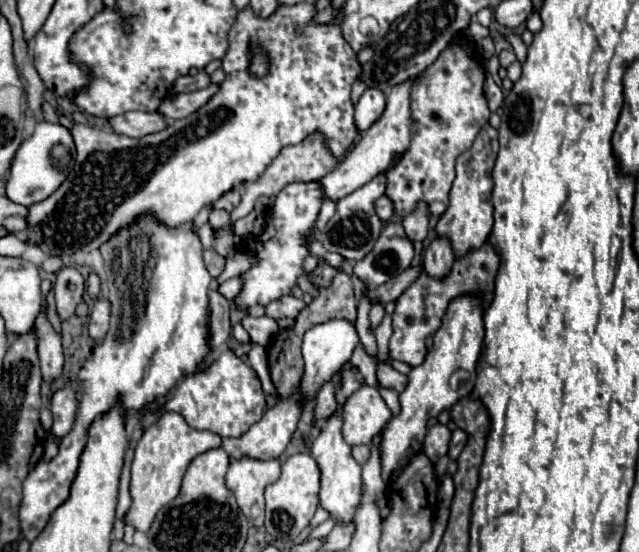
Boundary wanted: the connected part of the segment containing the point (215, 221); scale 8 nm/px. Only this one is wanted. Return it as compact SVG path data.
M212 210L210 218L208 218L208 224L214 230L218 230L218 228L224 228L228 224L228 220L230 220L230 214L226 210Z

